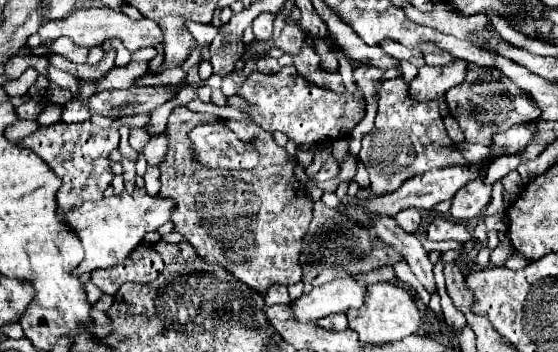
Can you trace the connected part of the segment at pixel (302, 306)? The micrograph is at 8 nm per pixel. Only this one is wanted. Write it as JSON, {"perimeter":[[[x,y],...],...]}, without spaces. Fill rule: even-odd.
{"perimeter":[[[354,277],[330,281],[322,287],[314,287],[310,295],[302,295],[290,307],[298,321],[314,323],[320,317],[332,313],[346,313],[348,309],[360,309],[366,299],[366,285],[360,285]]]}

